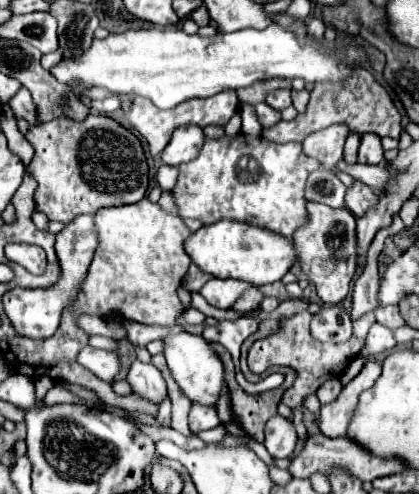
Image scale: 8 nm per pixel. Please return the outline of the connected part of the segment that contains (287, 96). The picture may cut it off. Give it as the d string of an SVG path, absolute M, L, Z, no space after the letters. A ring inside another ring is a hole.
M276 89L276 91L270 91L266 95L266 103L270 107L274 107L276 111L284 109L284 107L290 107L292 105L292 91L290 89Z

